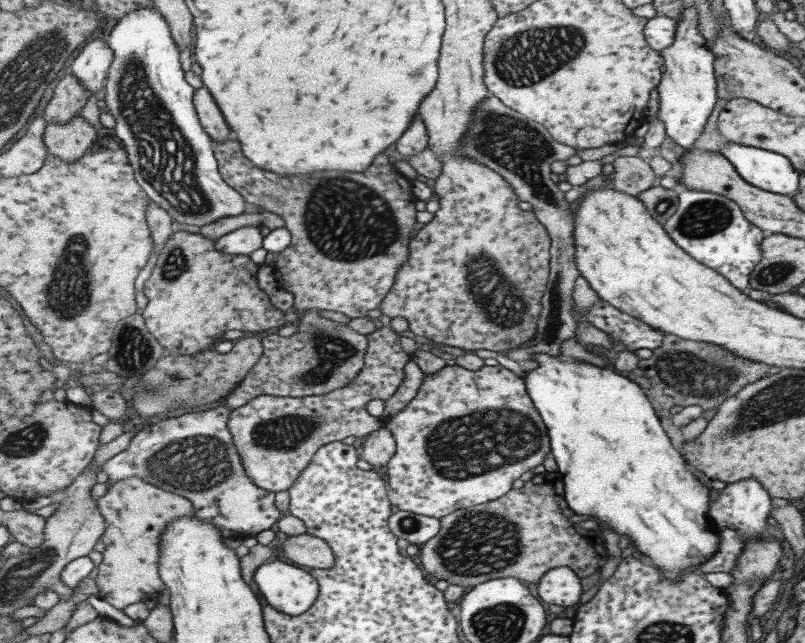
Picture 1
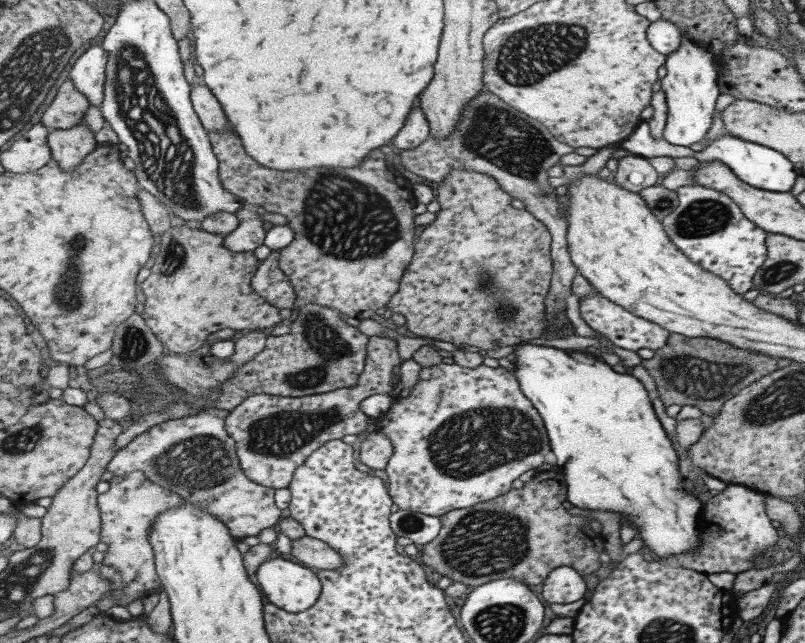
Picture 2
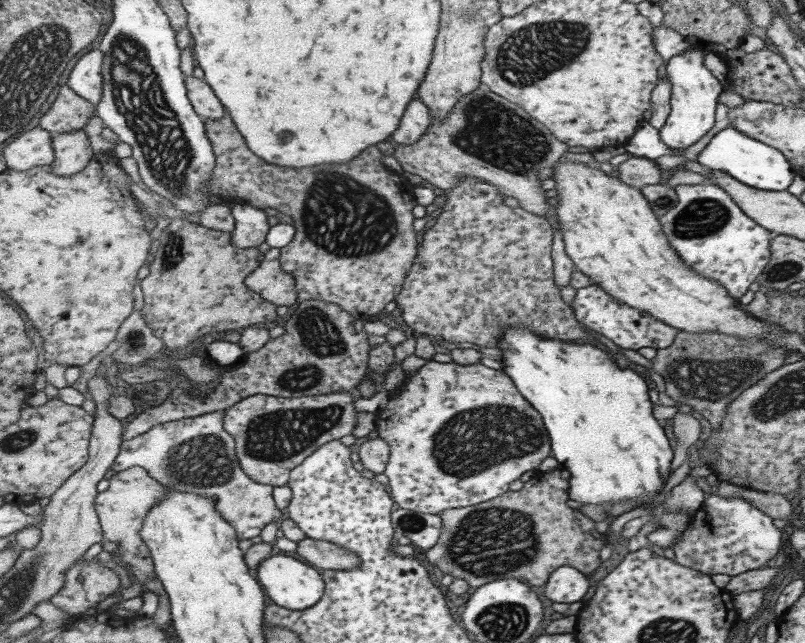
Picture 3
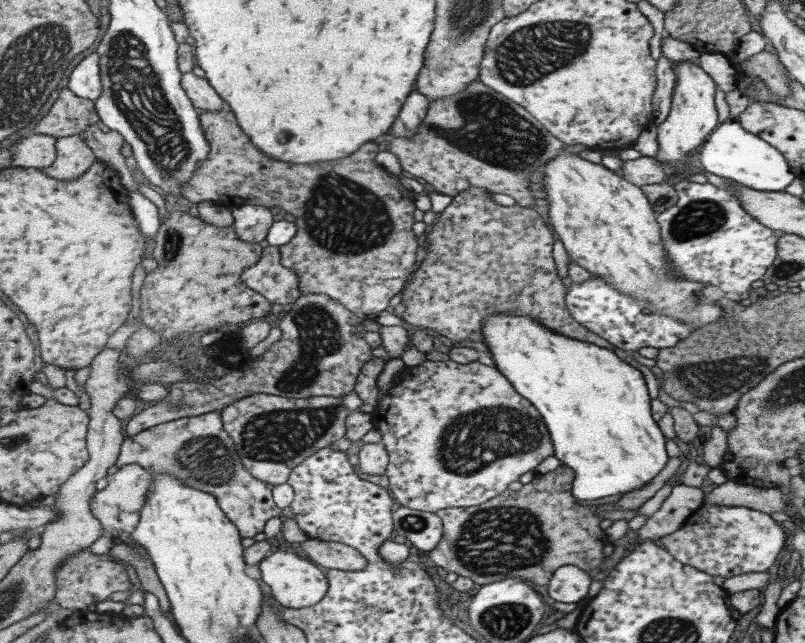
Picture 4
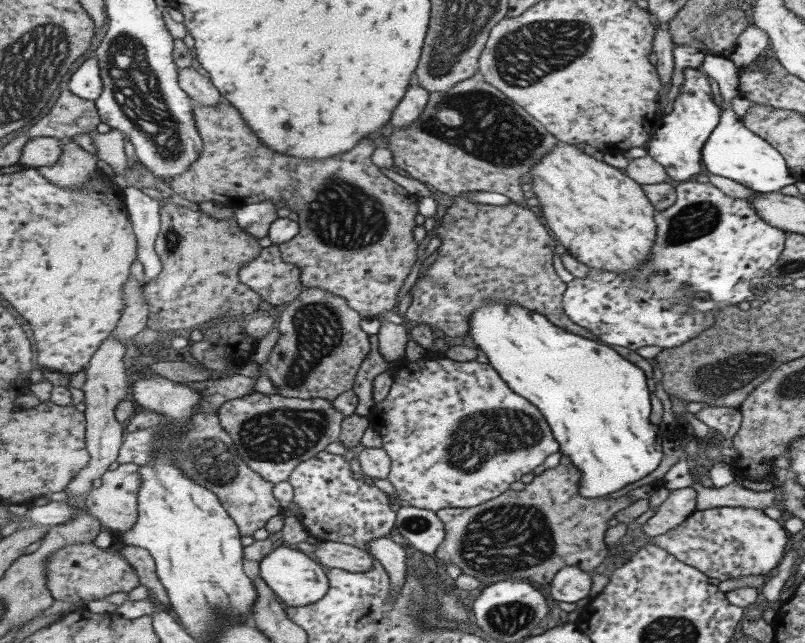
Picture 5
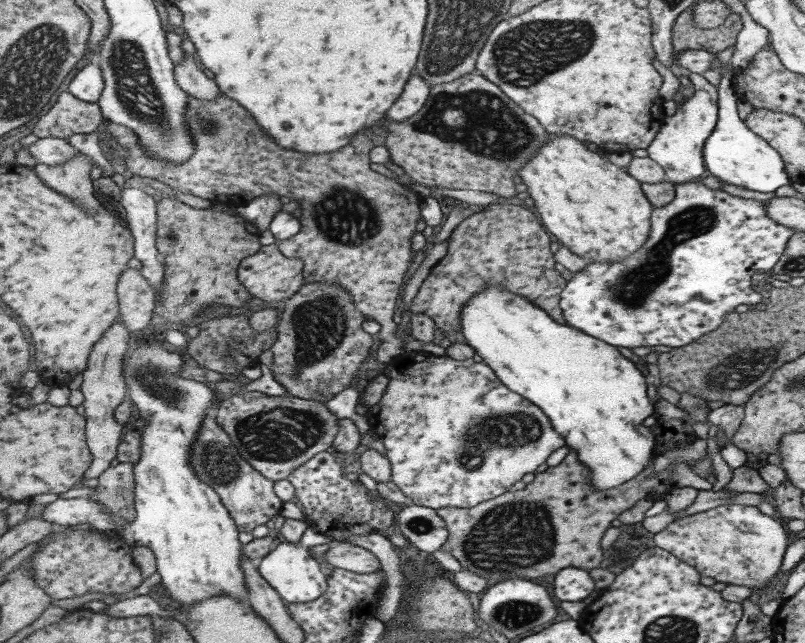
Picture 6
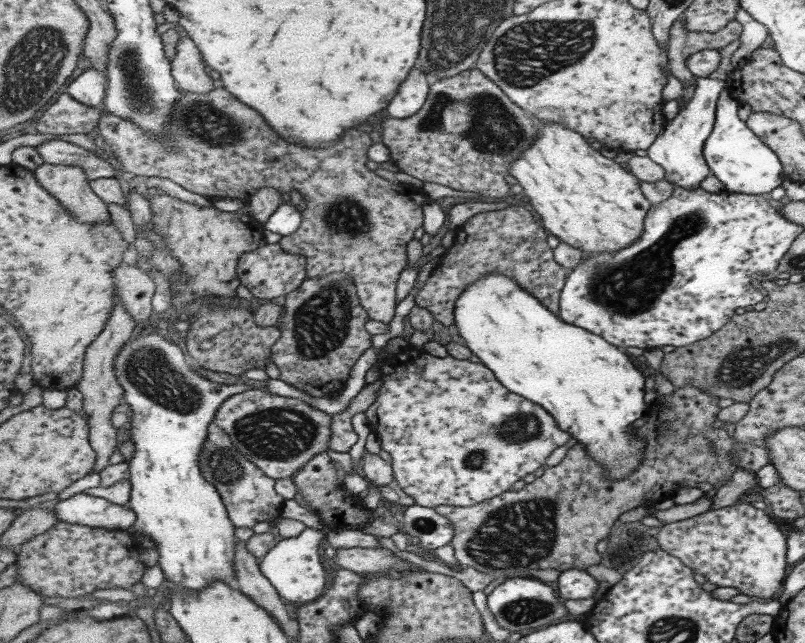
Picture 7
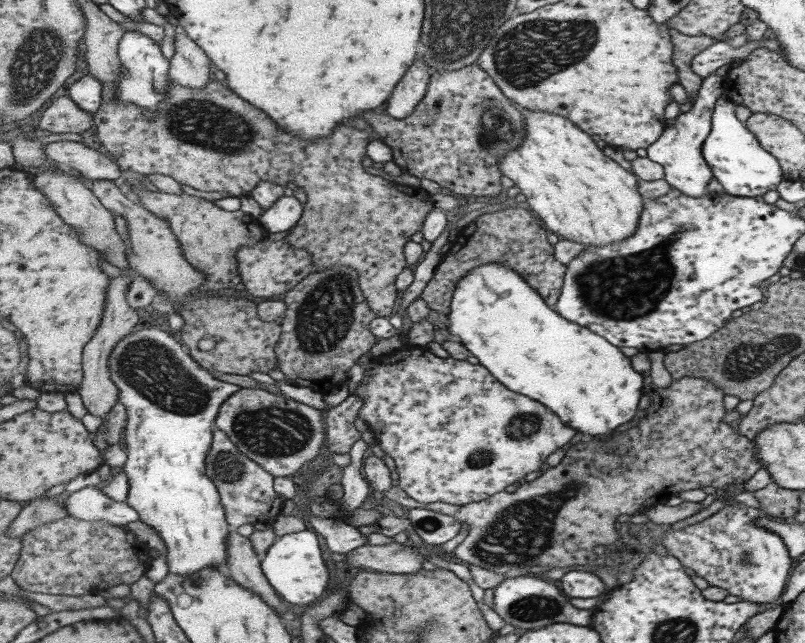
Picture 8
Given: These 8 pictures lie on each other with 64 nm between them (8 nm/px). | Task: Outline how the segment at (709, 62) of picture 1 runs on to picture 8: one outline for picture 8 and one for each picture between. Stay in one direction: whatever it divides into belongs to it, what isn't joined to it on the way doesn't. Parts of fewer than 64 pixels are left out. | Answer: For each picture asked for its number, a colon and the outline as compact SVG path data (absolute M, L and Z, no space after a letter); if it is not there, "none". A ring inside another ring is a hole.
2: M681 34L681 48L665 58L665 78L661 78L661 88L665 90L667 122L663 126L663 140L675 146L691 146L701 142L707 130L713 126L715 100L719 92L719 74L713 68L713 54L699 48L687 34Z
3: M687 46L689 50L685 54L673 56L667 64L667 76L671 82L671 112L663 124L663 128L659 130L659 138L661 142L671 150L671 154L679 154L683 150L687 150L691 144L695 144L703 134L707 134L713 126L715 126L715 104L719 102L719 94L723 92L721 82L705 68L703 64L703 52L693 50L691 46Z
4: M685 62L685 64L673 64L675 72L675 90L671 96L671 110L667 118L655 126L657 130L657 154L653 156L659 160L667 174L669 180L679 180L691 172L697 172L697 168L687 164L687 158L697 152L701 142L709 138L709 134L719 126L717 122L717 110L713 106L713 94L717 90L717 84L705 74L699 64L695 62Z
5: M685 68L683 70L683 86L679 96L673 100L673 110L667 114L661 122L661 126L655 130L653 138L647 142L645 150L647 156L651 156L657 164L665 168L665 174L669 176L669 182L691 182L695 176L705 174L703 162L701 162L701 148L709 134L715 130L719 122L721 108L713 104L713 94L709 88L709 82L705 80L703 72Z
6: M699 74L687 76L693 86L693 96L685 102L677 98L677 110L671 118L665 120L665 124L659 128L653 142L647 146L647 158L651 158L655 164L659 164L665 170L665 180L677 184L693 184L699 182L703 176L707 176L707 168L703 162L703 144L709 138L709 134L715 128L717 122L717 96L719 88L709 84Z
7: M695 78L695 90L693 98L683 104L673 120L669 120L655 142L645 150L647 158L651 162L659 164L665 170L665 182L673 184L673 188L685 188L685 190L697 190L699 184L711 174L705 158L703 158L703 146L709 134L713 132L713 118L715 108L721 90L725 90L725 80L713 80L713 78Z
8: M715 72L709 74L703 82L701 82L701 88L697 92L697 98L693 98L693 108L685 114L679 114L675 124L671 128L665 128L659 136L657 142L649 144L647 148L647 158L653 160L655 164L661 164L663 166L663 180L667 180L667 184L673 188L673 190L679 190L683 196L691 196L691 198L701 198L705 194L709 194L707 190L707 184L709 180L713 178L713 172L711 168L705 164L703 156L701 156L701 148L703 148L703 142L705 138L709 136L711 132L711 114L713 114L713 108L717 104L717 100L721 98L723 94L723 86L725 86L725 78L723 76L717 76Z

